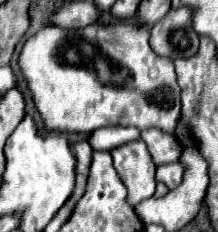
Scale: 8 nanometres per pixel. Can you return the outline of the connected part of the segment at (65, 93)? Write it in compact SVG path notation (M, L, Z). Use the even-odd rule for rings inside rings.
M96 24L92 26L86 26L86 28L80 28L80 30L64 30L64 28L58 28L58 26L42 26L32 38L26 40L26 44L22 46L22 52L18 56L18 66L26 78L26 84L28 84L28 90L32 92L32 100L34 100L34 106L36 110L40 112L40 118L46 126L46 130L50 132L78 132L78 134L92 134L94 130L98 128L104 128L104 126L134 126L138 130L144 130L144 128L160 128L164 130L166 134L174 134L176 130L176 124L178 124L178 116L180 116L180 86L176 82L176 72L174 72L174 62L170 58L162 58L158 56L150 44L148 44L148 28L144 26L136 26L136 24L116 24L114 26L114 42L100 42L96 38Z

